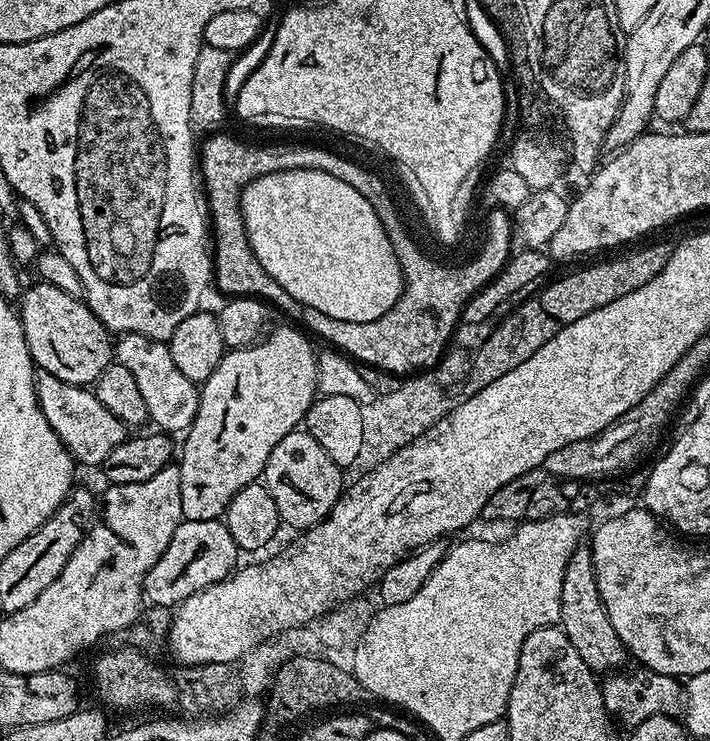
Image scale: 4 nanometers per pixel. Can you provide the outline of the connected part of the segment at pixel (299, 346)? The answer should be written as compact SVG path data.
M288 326L292 328L276 328L272 333L269 331L264 339L259 342L243 348L234 348L225 351L224 356L218 362L218 366L214 370L214 374L210 374L208 380L203 381L200 388L200 401L198 402L198 414L194 418L194 422L183 433L184 449L178 452L178 467L180 470L180 481L182 482L182 514L186 520L219 520L223 517L224 512L230 506L230 502L234 498L234 494L238 494L238 490L242 490L246 486L257 483L264 475L264 467L270 458L270 454L274 450L274 446L278 446L278 442L282 442L282 438L286 438L286 434L297 431L298 426L303 425L304 416L310 410L313 400L317 399L317 380L316 380L316 364L317 349L312 349L313 341L299 327Z

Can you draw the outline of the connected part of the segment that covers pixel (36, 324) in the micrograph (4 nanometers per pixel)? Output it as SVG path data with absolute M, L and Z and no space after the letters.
M35 283L29 288L27 285L18 300L20 325L33 365L39 371L54 374L62 382L95 385L102 370L113 363L113 337L81 297L66 294L66 290L58 290L53 284Z

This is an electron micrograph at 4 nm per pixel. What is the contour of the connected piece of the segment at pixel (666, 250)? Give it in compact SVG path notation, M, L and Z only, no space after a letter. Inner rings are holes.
M656 242L628 254L586 266L554 281L539 294L538 301L557 323L577 321L587 311L600 309L606 303L632 293L638 286L644 286L650 278L656 277L669 261L673 247L672 242Z

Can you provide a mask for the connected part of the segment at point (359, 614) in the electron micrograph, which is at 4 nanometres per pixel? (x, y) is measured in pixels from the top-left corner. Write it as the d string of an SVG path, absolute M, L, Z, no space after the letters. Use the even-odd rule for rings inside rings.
M368 598L348 600L337 608L331 608L324 616L314 618L302 627L284 630L252 648L241 660L242 668L238 670L239 682L245 695L250 698L263 697L275 671L286 661L298 656L322 658L334 666L340 666L342 670L352 671L354 654L358 654L358 642L362 642L362 634L374 615L371 602L364 599Z

